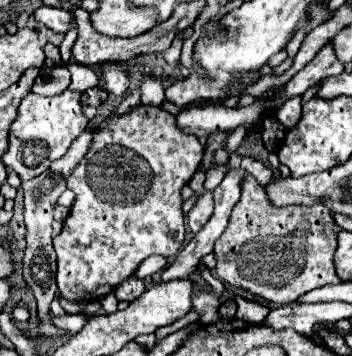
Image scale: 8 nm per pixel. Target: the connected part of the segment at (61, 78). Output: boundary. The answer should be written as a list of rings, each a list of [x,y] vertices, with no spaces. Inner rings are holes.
[[[56,66],[48,70],[50,74],[50,82],[42,82],[40,78],[34,82],[32,92],[40,94],[40,96],[56,96],[62,94],[68,86],[70,86],[70,70],[66,66]]]

